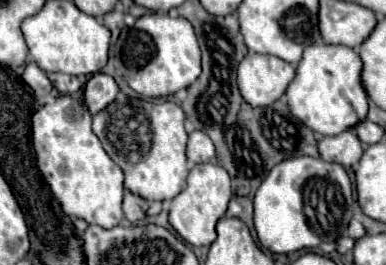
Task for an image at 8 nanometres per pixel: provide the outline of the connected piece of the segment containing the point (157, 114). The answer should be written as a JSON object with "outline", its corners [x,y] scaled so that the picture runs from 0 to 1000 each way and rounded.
{"outline":[[[308,355],[272,415],[241,438],[241,498],[262,528],[272,574],[324,657],[324,709],[345,732],[396,755],[448,755],[484,694],[484,596],[479,596],[479,430],[453,385],[396,392],[365,370]]]}

